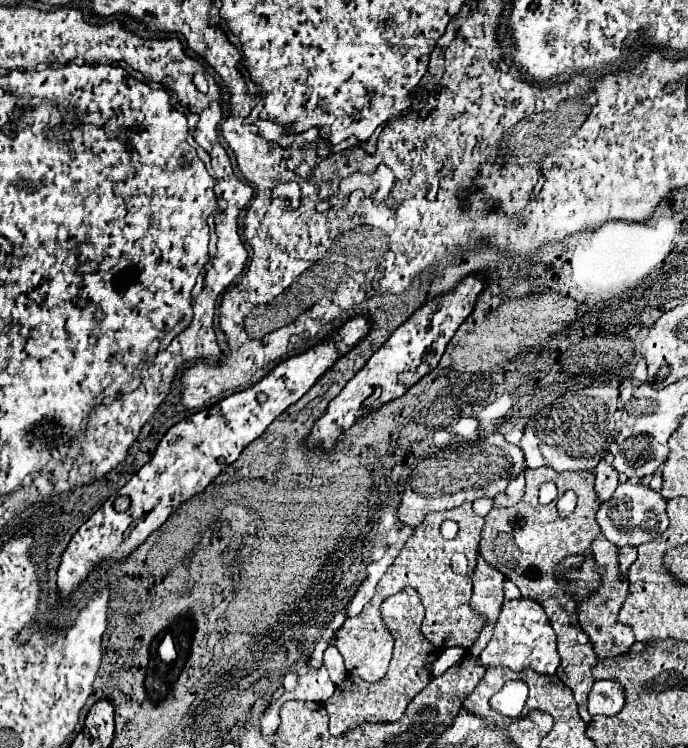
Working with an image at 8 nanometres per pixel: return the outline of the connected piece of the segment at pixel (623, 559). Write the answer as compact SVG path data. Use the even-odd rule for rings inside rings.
M620 547L620 569L626 571L636 561L636 547Z

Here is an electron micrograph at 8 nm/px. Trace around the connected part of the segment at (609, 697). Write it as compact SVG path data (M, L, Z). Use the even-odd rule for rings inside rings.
M596 681L588 697L588 713L616 715L624 707L624 689L618 681Z

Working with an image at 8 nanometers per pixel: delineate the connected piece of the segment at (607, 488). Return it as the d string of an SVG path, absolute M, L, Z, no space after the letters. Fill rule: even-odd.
M600 461L598 467L594 469L594 473L596 473L596 491L598 491L598 497L602 501L608 501L612 497L612 493L616 491L616 487L620 485L618 471L612 465L608 465L606 461Z

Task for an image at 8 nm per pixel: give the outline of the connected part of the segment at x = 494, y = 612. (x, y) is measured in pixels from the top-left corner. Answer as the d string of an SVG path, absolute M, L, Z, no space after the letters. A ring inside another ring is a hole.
M478 557L478 565L474 569L474 593L470 605L476 613L486 617L486 623L480 629L476 643L468 649L468 655L476 659L480 659L484 645L488 645L488 641L492 639L492 629L504 603L504 581L506 577L502 577L502 573L496 567L488 565L482 557Z

